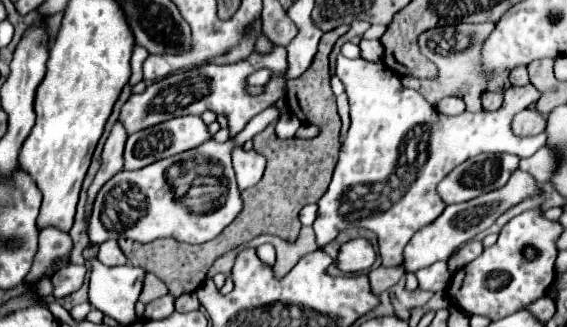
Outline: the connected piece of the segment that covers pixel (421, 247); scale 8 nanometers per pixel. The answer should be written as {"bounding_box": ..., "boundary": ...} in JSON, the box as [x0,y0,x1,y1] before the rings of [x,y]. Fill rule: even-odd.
{"bounding_box":[402,169,542,271],"boundary":[[[516,169],[514,175],[508,179],[508,183],[504,187],[500,187],[500,189],[496,189],[492,193],[484,193],[478,199],[460,203],[460,205],[450,205],[450,207],[446,207],[442,211],[442,215],[436,221],[432,221],[426,227],[418,229],[414,233],[414,237],[410,239],[410,243],[404,247],[402,267],[406,271],[418,271],[418,269],[428,267],[428,265],[432,265],[436,261],[446,261],[456,247],[470,241],[472,237],[476,237],[484,229],[488,229],[510,207],[514,207],[514,205],[518,205],[518,203],[522,203],[526,199],[532,199],[532,197],[536,197],[540,193],[542,193],[542,187],[538,185],[538,181],[534,177],[530,177],[526,171]]]}

